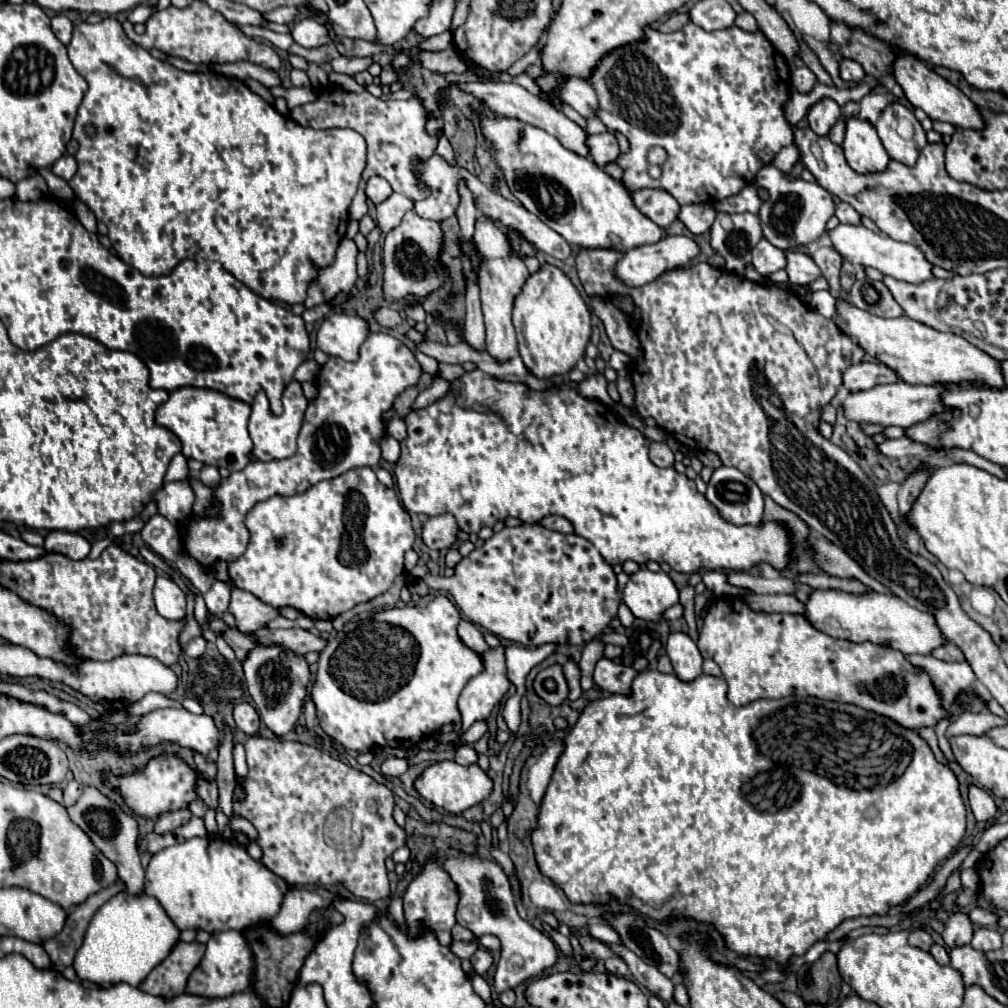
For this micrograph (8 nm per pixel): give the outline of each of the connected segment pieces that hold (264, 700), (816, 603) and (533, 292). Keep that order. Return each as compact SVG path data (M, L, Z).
M255 642L255 646L247 652L243 670L245 670L249 694L255 700L255 708L261 720L267 724L267 728L277 738L291 732L301 714L303 700L307 696L307 684L311 680L311 672L309 672L309 664L305 656L299 656L291 652L289 648L283 648L277 644L265 646L261 642Z
M811 590L805 604L805 618L813 628L825 632L827 636L849 640L849 642L871 642L889 646L893 650L909 654L931 654L933 648L941 646L945 640L935 624L933 614L921 612L909 606L905 600L897 596L863 592L851 594L845 590Z
M541 264L541 268L525 280L515 298L513 324L521 358L537 378L553 378L569 372L577 360L583 358L591 336L591 314L587 304L565 272L551 264Z

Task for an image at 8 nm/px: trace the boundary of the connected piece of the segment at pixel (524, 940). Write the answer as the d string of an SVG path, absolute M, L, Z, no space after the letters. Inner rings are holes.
M447 856L443 862L445 870L457 882L457 888L461 890L461 900L457 906L457 922L471 930L475 936L495 934L501 940L501 958L497 964L497 972L493 976L493 986L497 992L505 992L509 988L519 986L531 976L541 974L543 970L551 968L557 960L555 944L549 936L545 936L541 930L533 928L529 922L521 920L517 914L515 898L511 892L509 878L505 876L503 868L495 862L481 860L481 858L451 858ZM513 958L519 958L519 966L513 964Z

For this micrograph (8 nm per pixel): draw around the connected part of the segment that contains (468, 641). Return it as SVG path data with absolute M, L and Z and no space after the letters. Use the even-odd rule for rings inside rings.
M461 620L457 632L459 632L461 642L463 642L465 646L469 646L471 650L475 650L477 654L487 654L487 652L491 650L491 648L487 646L483 634L479 632L479 628L477 628L473 622L469 622L469 620Z

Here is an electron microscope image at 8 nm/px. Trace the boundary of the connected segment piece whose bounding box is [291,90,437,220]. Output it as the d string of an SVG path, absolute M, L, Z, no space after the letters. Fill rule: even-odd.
M323 90L319 98L311 104L303 104L291 112L291 118L299 126L309 126L315 130L327 128L351 128L359 132L367 142L367 166L361 176L359 190L349 206L349 218L361 220L367 214L367 196L365 182L369 176L383 176L393 192L405 194L409 198L417 198L417 184L413 178L413 158L425 158L425 154L433 154L437 140L425 134L425 112L419 100L381 100L371 96L369 92L351 94L351 92L335 92Z

